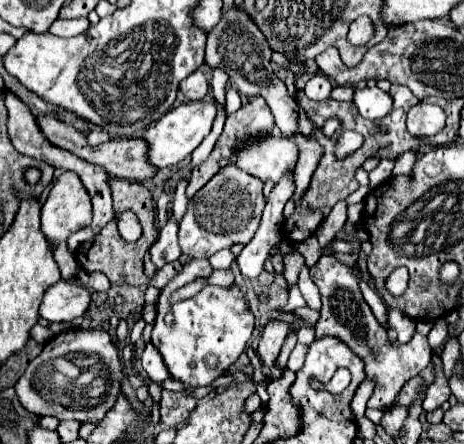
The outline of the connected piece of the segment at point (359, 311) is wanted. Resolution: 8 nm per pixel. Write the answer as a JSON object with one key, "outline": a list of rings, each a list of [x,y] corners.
{"outline":[[[331,252],[323,254],[321,260],[311,268],[311,278],[315,280],[317,288],[321,290],[321,324],[315,326],[315,336],[333,336],[341,338],[361,360],[365,362],[365,376],[375,380],[375,390],[367,402],[369,408],[389,408],[403,384],[411,378],[415,378],[427,364],[431,356],[429,342],[425,336],[415,334],[411,342],[399,344],[399,342],[389,342],[387,332],[379,322],[375,320],[371,308],[361,296],[359,282],[355,278],[355,266],[347,266],[339,262]]]}

